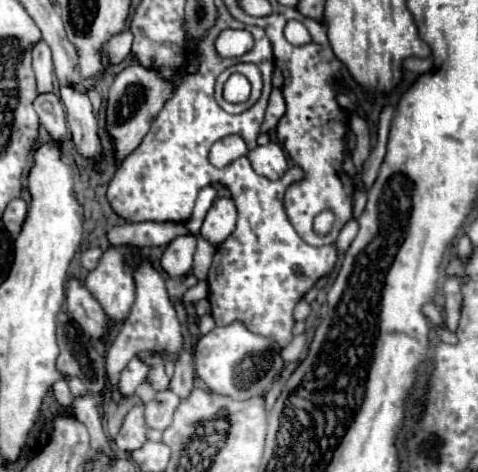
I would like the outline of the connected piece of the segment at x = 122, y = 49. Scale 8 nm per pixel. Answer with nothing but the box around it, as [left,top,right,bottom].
[104,31,134,63]

